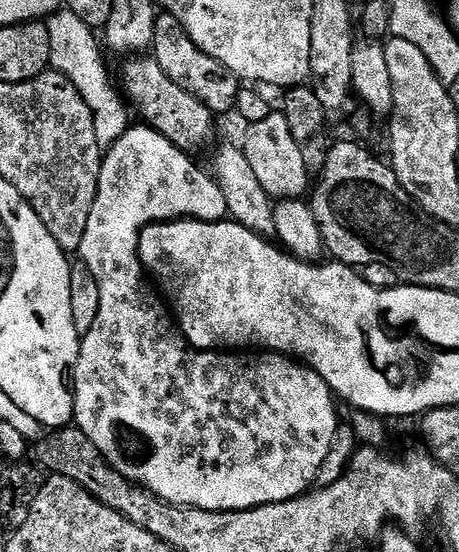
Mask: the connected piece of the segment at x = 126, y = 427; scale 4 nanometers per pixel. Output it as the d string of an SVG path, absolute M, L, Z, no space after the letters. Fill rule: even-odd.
M137 123L128 128L126 133L102 156L99 187L95 195L95 203L91 203L91 216L87 218L87 231L83 234L83 243L79 250L79 261L90 269L91 275L98 281L99 313L91 329L81 337L79 359L76 367L73 368L71 384L75 425L102 453L106 463L115 471L119 471L119 475L123 475L134 485L142 485L143 488L150 489L157 497L170 501L172 505L186 505L212 513L254 509L260 505L278 505L300 497L314 488L320 468L324 465L327 453L331 451L331 441L339 424L338 402L328 383L315 370L294 358L268 351L206 351L193 348L182 335L170 306L163 300L162 294L147 280L147 274L141 265L141 257L137 253L141 230L160 221L182 219L224 221L229 217L227 199L223 199L223 191L217 185L217 178L206 170L205 174L189 157L192 156L186 150L171 143L159 131L150 129L144 123Z

